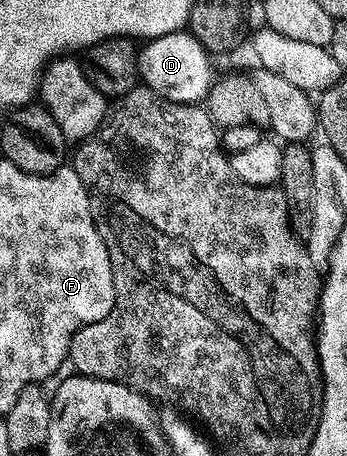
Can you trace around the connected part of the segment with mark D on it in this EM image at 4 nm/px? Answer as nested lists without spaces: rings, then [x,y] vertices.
[[[191,31],[153,36],[145,44],[148,45],[141,47],[138,52],[143,87],[175,104],[200,104],[207,101],[208,92],[214,83],[214,60],[210,54],[208,57],[209,49]]]

